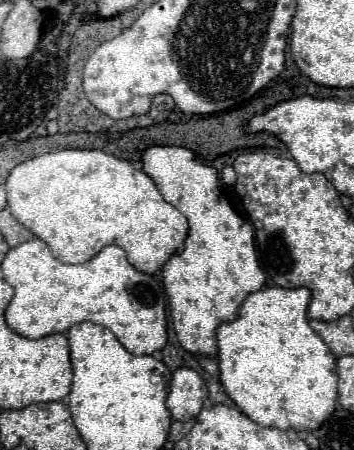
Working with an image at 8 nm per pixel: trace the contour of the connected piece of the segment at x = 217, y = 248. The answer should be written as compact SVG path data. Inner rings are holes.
M151 146L145 148L141 154L143 170L149 174L149 178L155 182L163 198L173 204L189 222L189 232L185 238L185 248L181 254L173 254L165 266L163 266L163 284L165 292L169 296L169 308L173 316L173 328L177 332L177 338L181 346L187 352L215 356L217 352L217 340L215 330L221 322L235 320L239 306L243 304L245 296L251 292L257 292L265 284L265 274L259 266L255 244L253 244L253 224L245 218L241 218L229 200L223 196L219 188L219 172L213 166L207 166L199 160L199 156L185 146Z

